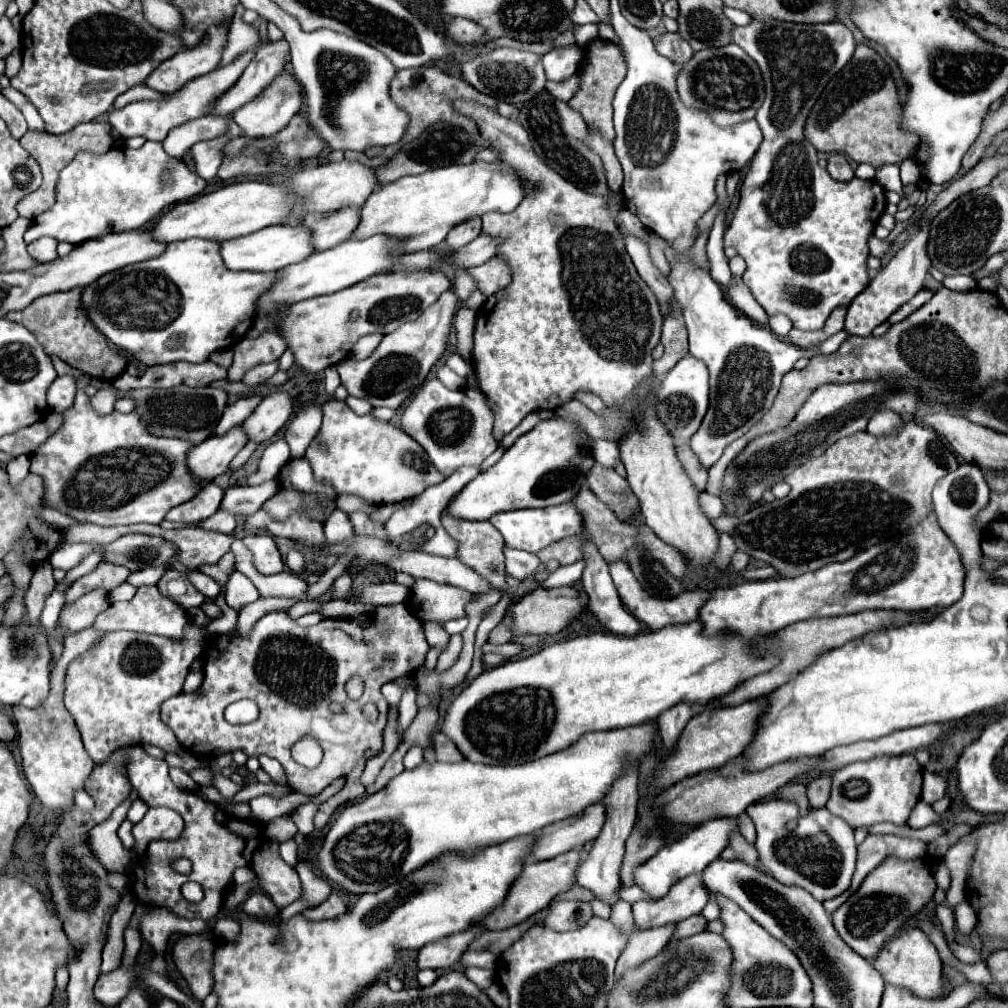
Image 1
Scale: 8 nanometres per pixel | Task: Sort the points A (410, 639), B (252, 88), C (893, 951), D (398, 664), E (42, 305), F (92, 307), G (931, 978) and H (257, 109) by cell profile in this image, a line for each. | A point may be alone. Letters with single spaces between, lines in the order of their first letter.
A D
B
C G
E
F
H

